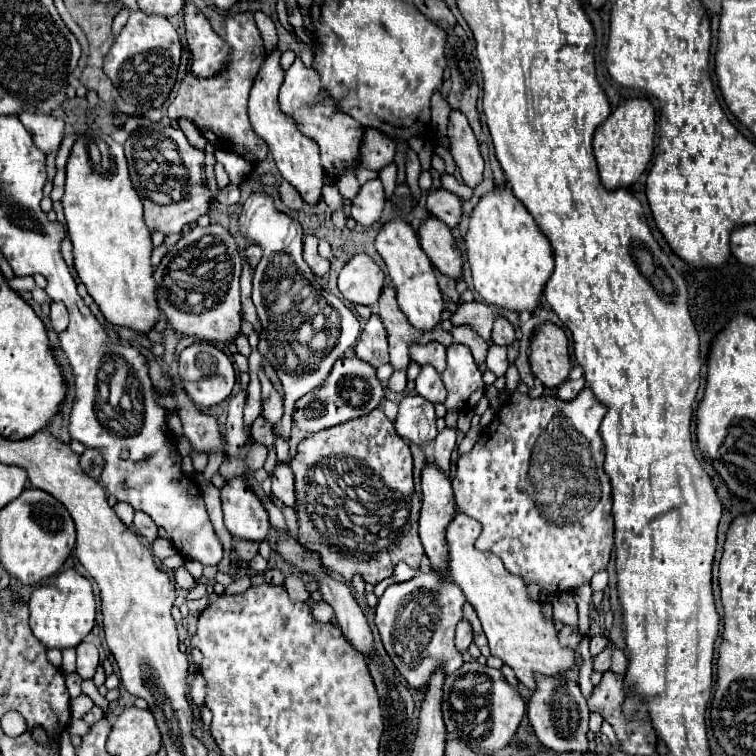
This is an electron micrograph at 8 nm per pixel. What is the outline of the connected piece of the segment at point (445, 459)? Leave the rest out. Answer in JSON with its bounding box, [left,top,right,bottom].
[435,428,455,476]

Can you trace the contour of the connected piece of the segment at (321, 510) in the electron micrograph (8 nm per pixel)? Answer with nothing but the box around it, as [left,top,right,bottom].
[291,408,423,586]

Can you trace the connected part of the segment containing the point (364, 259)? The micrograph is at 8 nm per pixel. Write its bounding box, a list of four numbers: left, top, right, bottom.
[339,254,383,306]

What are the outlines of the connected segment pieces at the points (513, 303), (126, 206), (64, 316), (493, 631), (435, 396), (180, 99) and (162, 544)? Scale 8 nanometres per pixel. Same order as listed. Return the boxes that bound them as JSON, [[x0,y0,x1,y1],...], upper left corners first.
[[465,188,553,314],[61,130,161,336],[49,302,69,332],[447,512,577,692],[415,366,445,404],[167,10,267,164],[153,538,175,560]]

